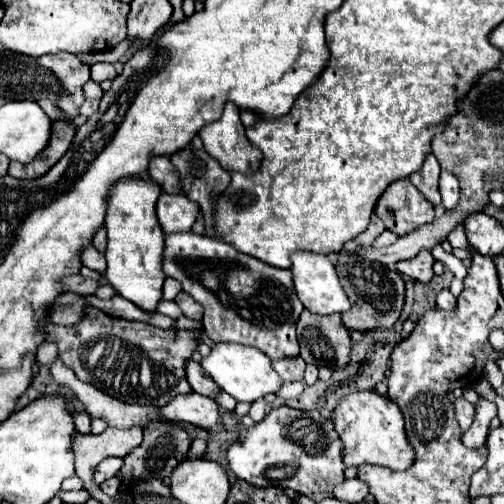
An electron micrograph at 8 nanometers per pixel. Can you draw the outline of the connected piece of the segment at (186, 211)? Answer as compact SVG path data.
M162 194L158 198L158 220L166 234L188 232L200 214L200 206L184 194Z

